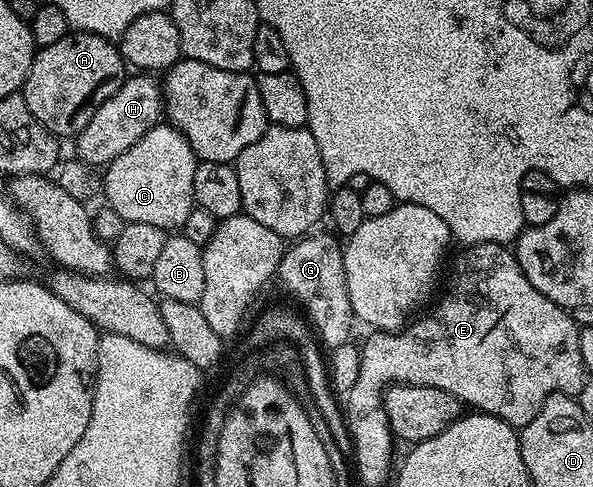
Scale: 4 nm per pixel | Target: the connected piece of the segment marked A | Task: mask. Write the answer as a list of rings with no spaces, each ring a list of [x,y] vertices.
[[[71,30],[53,45],[35,50],[20,94],[28,109],[32,109],[32,117],[36,117],[44,129],[59,137],[77,137],[84,125],[92,121],[96,109],[100,109],[127,78],[128,64],[111,40],[96,33]]]

